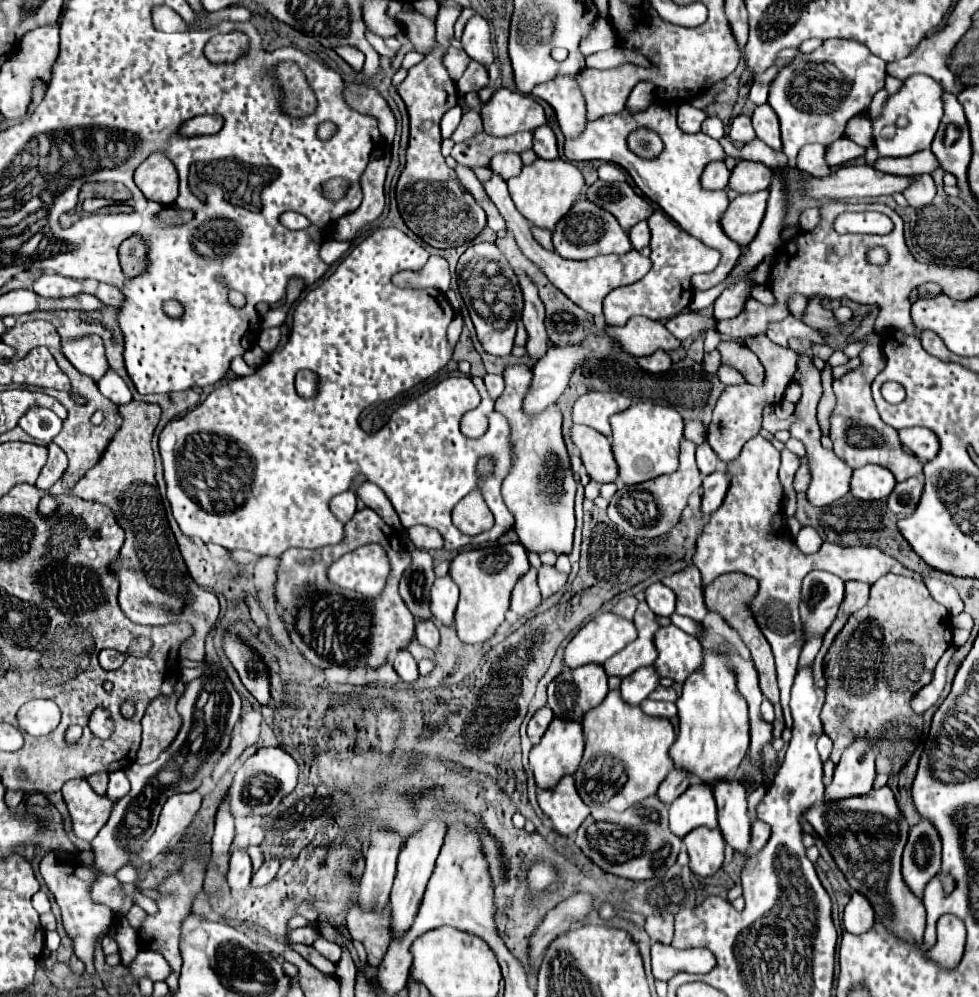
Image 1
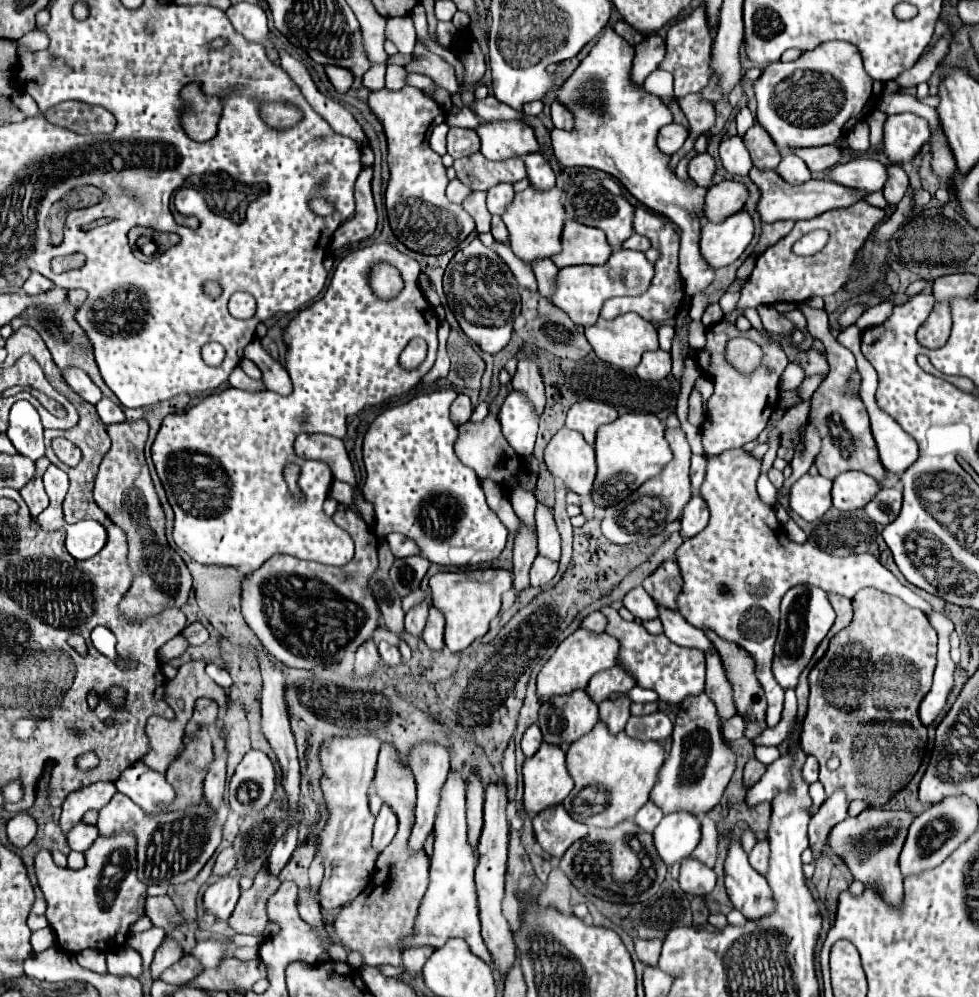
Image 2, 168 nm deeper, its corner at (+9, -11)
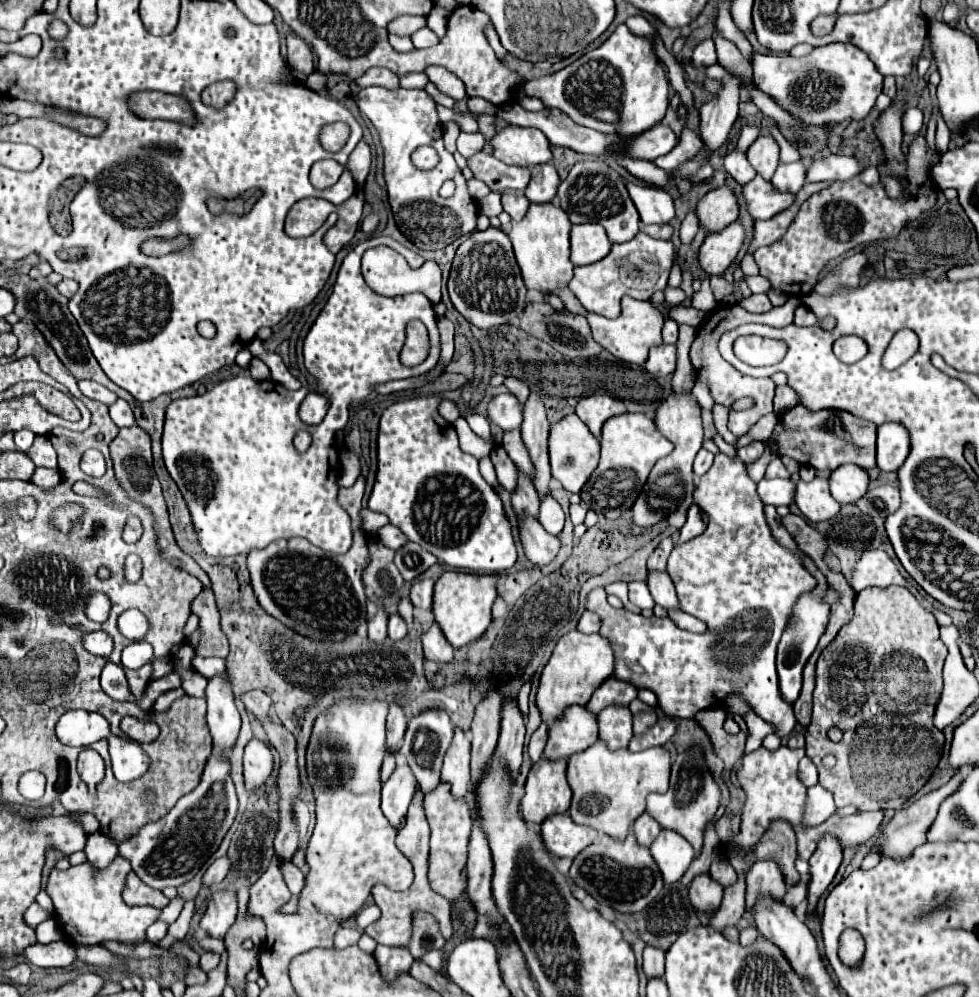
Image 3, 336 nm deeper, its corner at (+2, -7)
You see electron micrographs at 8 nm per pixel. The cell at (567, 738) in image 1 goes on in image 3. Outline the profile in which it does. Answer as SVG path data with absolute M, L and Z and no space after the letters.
M538 760L532 764L526 780L526 794L520 810L526 822L542 824L556 812L566 812L572 790L566 782L566 760Z

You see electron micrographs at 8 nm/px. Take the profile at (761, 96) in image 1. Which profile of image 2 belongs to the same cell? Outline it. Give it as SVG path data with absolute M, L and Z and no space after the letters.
M743 108L743 110L737 114L735 122L737 122L737 136L739 136L739 138L743 138L743 136L745 136L745 132L753 126L753 116L751 116L749 108Z

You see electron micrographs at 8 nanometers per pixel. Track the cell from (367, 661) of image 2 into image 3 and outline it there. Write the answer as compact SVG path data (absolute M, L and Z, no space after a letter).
M378 610L378 614L372 620L368 620L368 638L372 642L386 640L386 622L388 622L388 614L384 610Z

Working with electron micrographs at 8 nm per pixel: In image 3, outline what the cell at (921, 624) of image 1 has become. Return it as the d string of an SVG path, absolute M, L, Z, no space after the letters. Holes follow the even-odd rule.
M902 586L864 588L856 594L854 610L854 618L824 648L816 664L814 712L806 728L806 756L818 766L818 784L832 792L838 808L848 804L854 804L858 810L902 808L928 782L942 756L944 734L932 724L932 716L942 692L946 646L940 640L934 614ZM832 726L838 726L844 734L838 744L826 736ZM828 754L836 756L834 768L822 764L822 758Z

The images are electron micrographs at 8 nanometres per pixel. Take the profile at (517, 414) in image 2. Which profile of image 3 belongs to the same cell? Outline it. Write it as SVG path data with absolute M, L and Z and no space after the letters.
M510 392L498 394L488 406L488 418L502 430L518 430L522 426L522 404Z

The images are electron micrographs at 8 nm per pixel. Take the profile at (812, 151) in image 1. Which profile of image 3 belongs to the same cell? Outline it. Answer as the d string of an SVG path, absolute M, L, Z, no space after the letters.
M802 160L798 162L790 162L790 164L780 164L776 174L772 176L772 184L778 190L784 192L798 192L804 184L806 184L806 164Z

